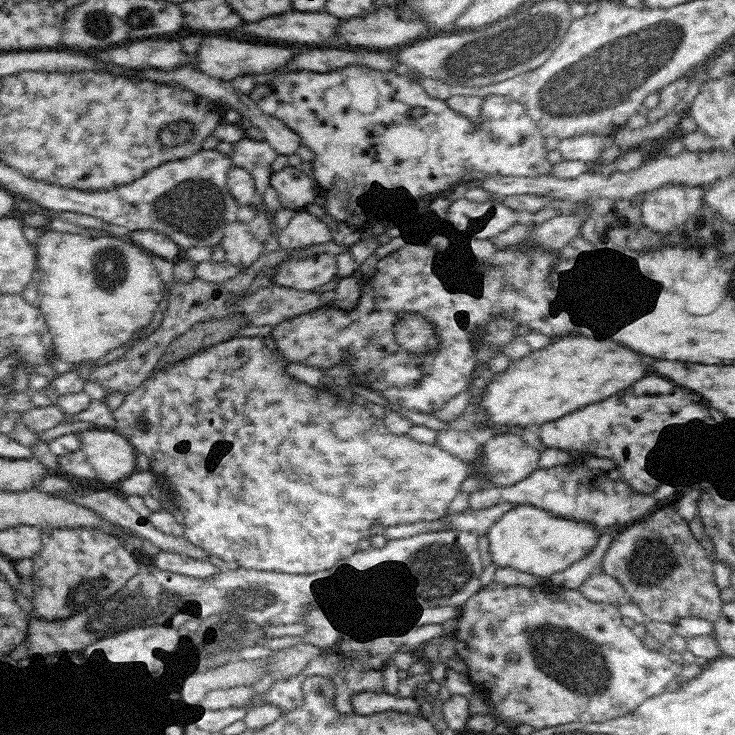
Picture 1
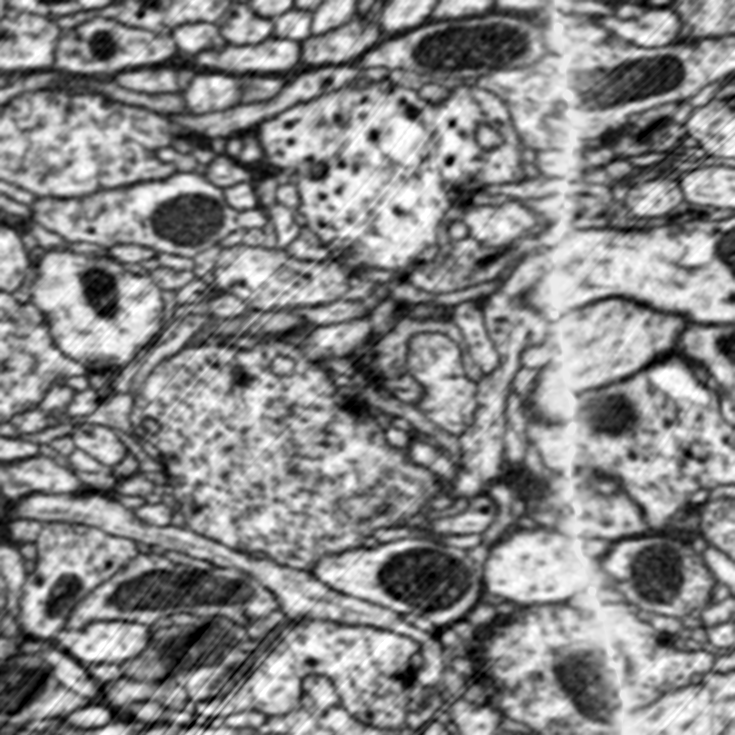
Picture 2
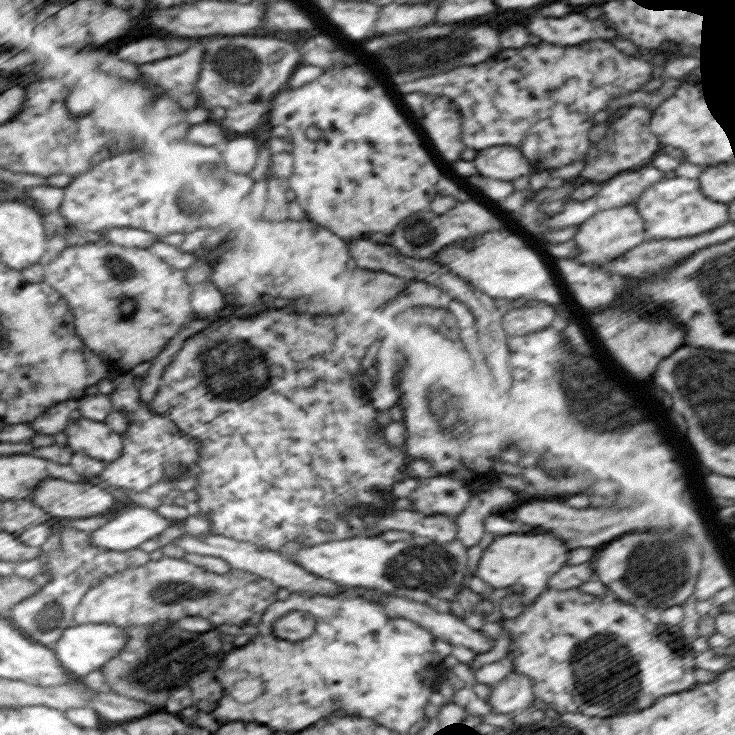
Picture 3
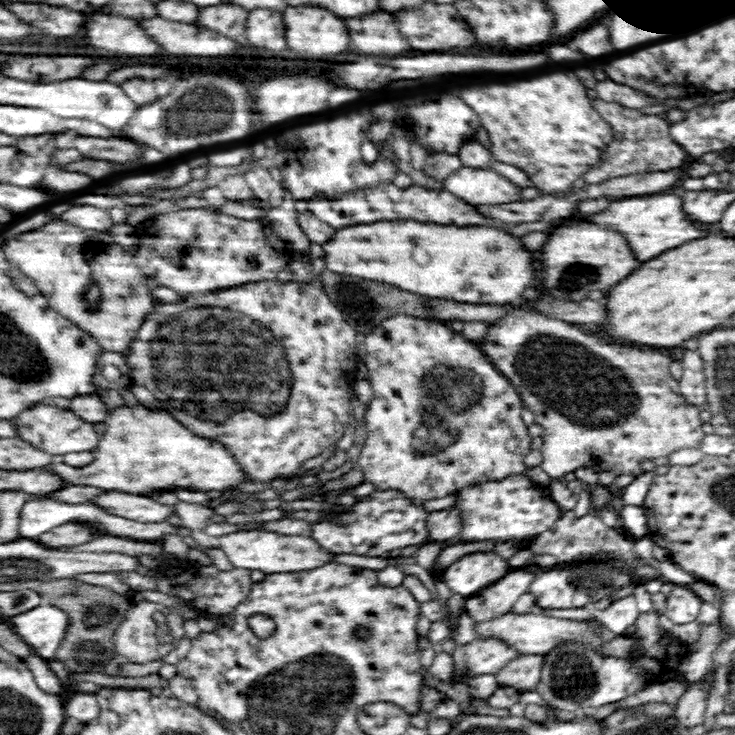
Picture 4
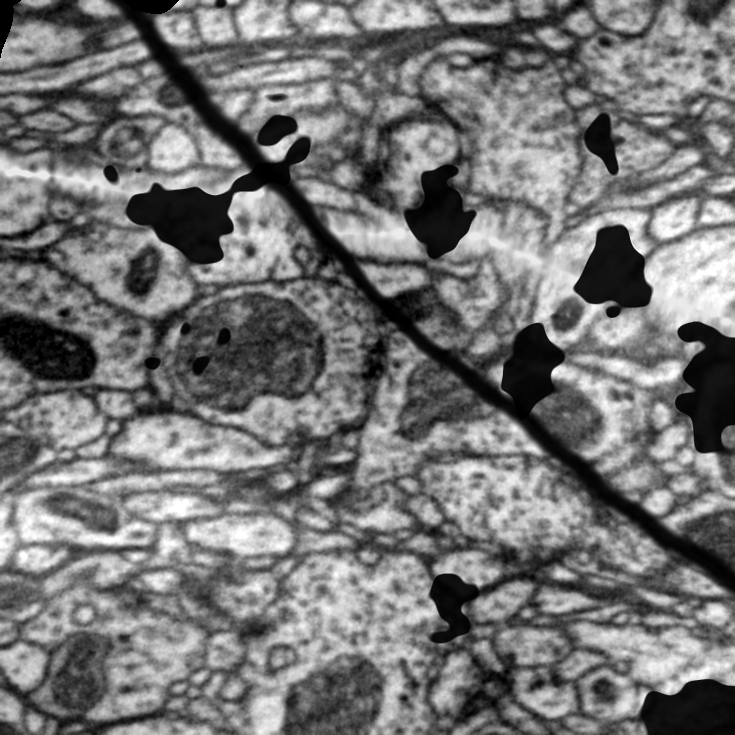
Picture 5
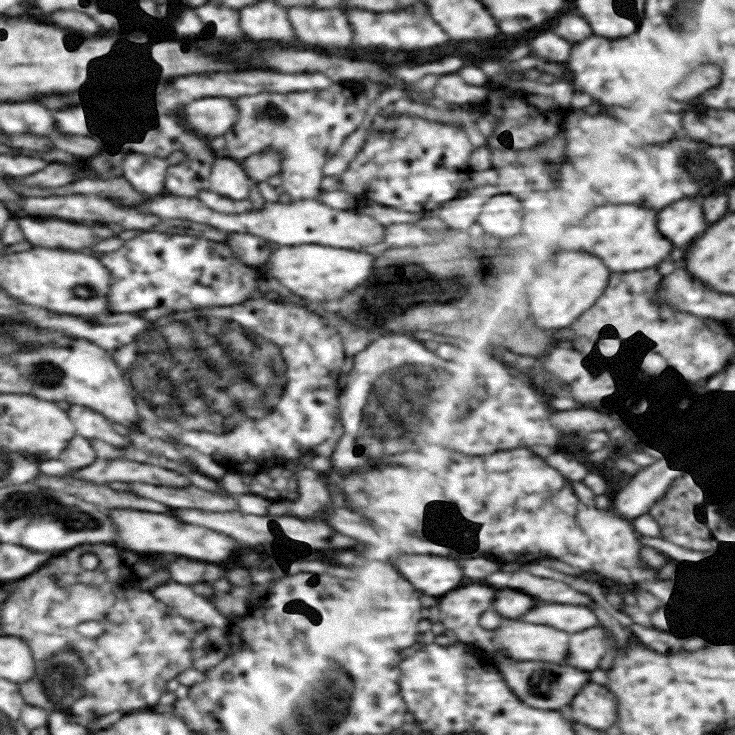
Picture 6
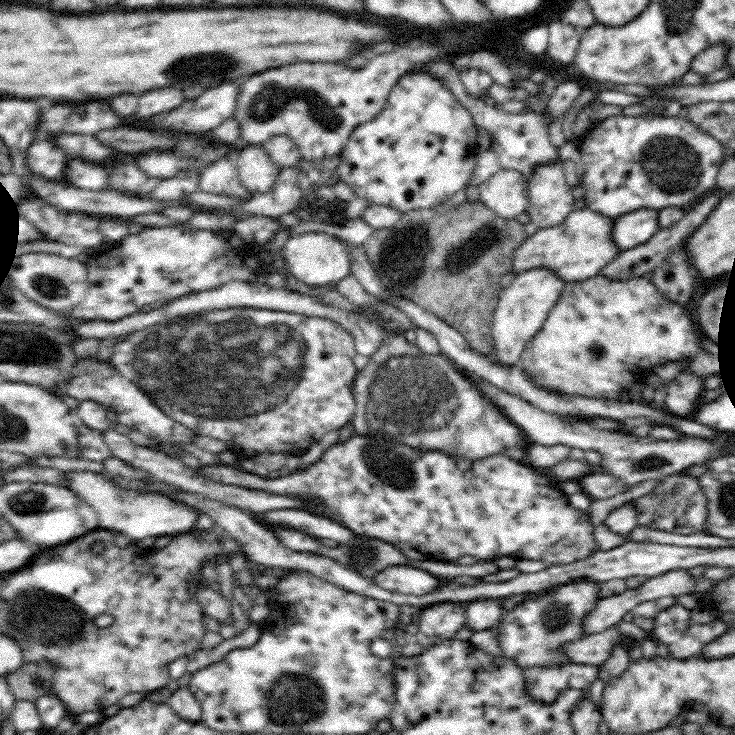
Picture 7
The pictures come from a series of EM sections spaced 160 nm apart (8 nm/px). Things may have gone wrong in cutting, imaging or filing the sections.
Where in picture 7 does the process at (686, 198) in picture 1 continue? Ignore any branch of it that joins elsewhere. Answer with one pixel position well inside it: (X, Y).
(521, 310)

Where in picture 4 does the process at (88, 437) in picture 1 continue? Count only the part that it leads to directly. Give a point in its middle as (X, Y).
(57, 432)

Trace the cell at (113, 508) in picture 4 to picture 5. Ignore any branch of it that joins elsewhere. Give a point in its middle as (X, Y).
(167, 506)

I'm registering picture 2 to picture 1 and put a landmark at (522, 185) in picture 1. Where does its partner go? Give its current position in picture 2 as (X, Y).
(526, 193)

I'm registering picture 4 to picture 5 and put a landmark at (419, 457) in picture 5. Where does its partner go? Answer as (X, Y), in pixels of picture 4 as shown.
(413, 476)

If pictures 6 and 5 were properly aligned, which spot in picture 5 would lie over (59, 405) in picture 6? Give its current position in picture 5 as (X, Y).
(88, 390)

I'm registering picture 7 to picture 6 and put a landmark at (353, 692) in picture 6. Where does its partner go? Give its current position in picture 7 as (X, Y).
(339, 692)

